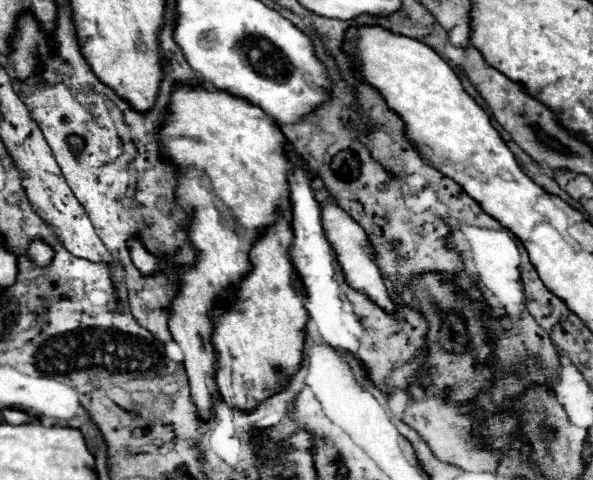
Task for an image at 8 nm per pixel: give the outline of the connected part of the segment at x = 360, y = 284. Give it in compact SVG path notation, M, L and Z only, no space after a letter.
M312 175L310 177L310 187L314 191L314 199L318 201L320 205L320 213L322 213L322 227L324 227L324 235L326 235L326 241L330 243L342 271L344 271L344 277L346 277L346 285L352 287L354 291L358 293L364 293L366 297L370 297L370 301L374 301L380 309L384 309L386 313L394 313L398 309L398 305L392 301L392 297L388 295L386 291L386 285L384 285L384 279L382 279L382 273L376 265L376 253L372 249L372 243L368 241L368 235L366 231L344 211L338 207L336 199L332 197L332 193L328 191L328 187L324 185L324 181L318 177L318 175Z

